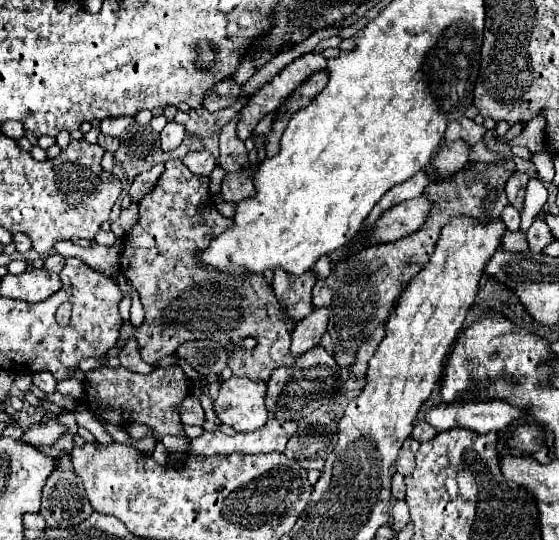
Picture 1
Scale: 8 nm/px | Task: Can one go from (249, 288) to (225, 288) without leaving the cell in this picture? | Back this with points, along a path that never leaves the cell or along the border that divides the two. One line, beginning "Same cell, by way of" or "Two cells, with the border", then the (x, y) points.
Same cell, by way of (236, 292)

